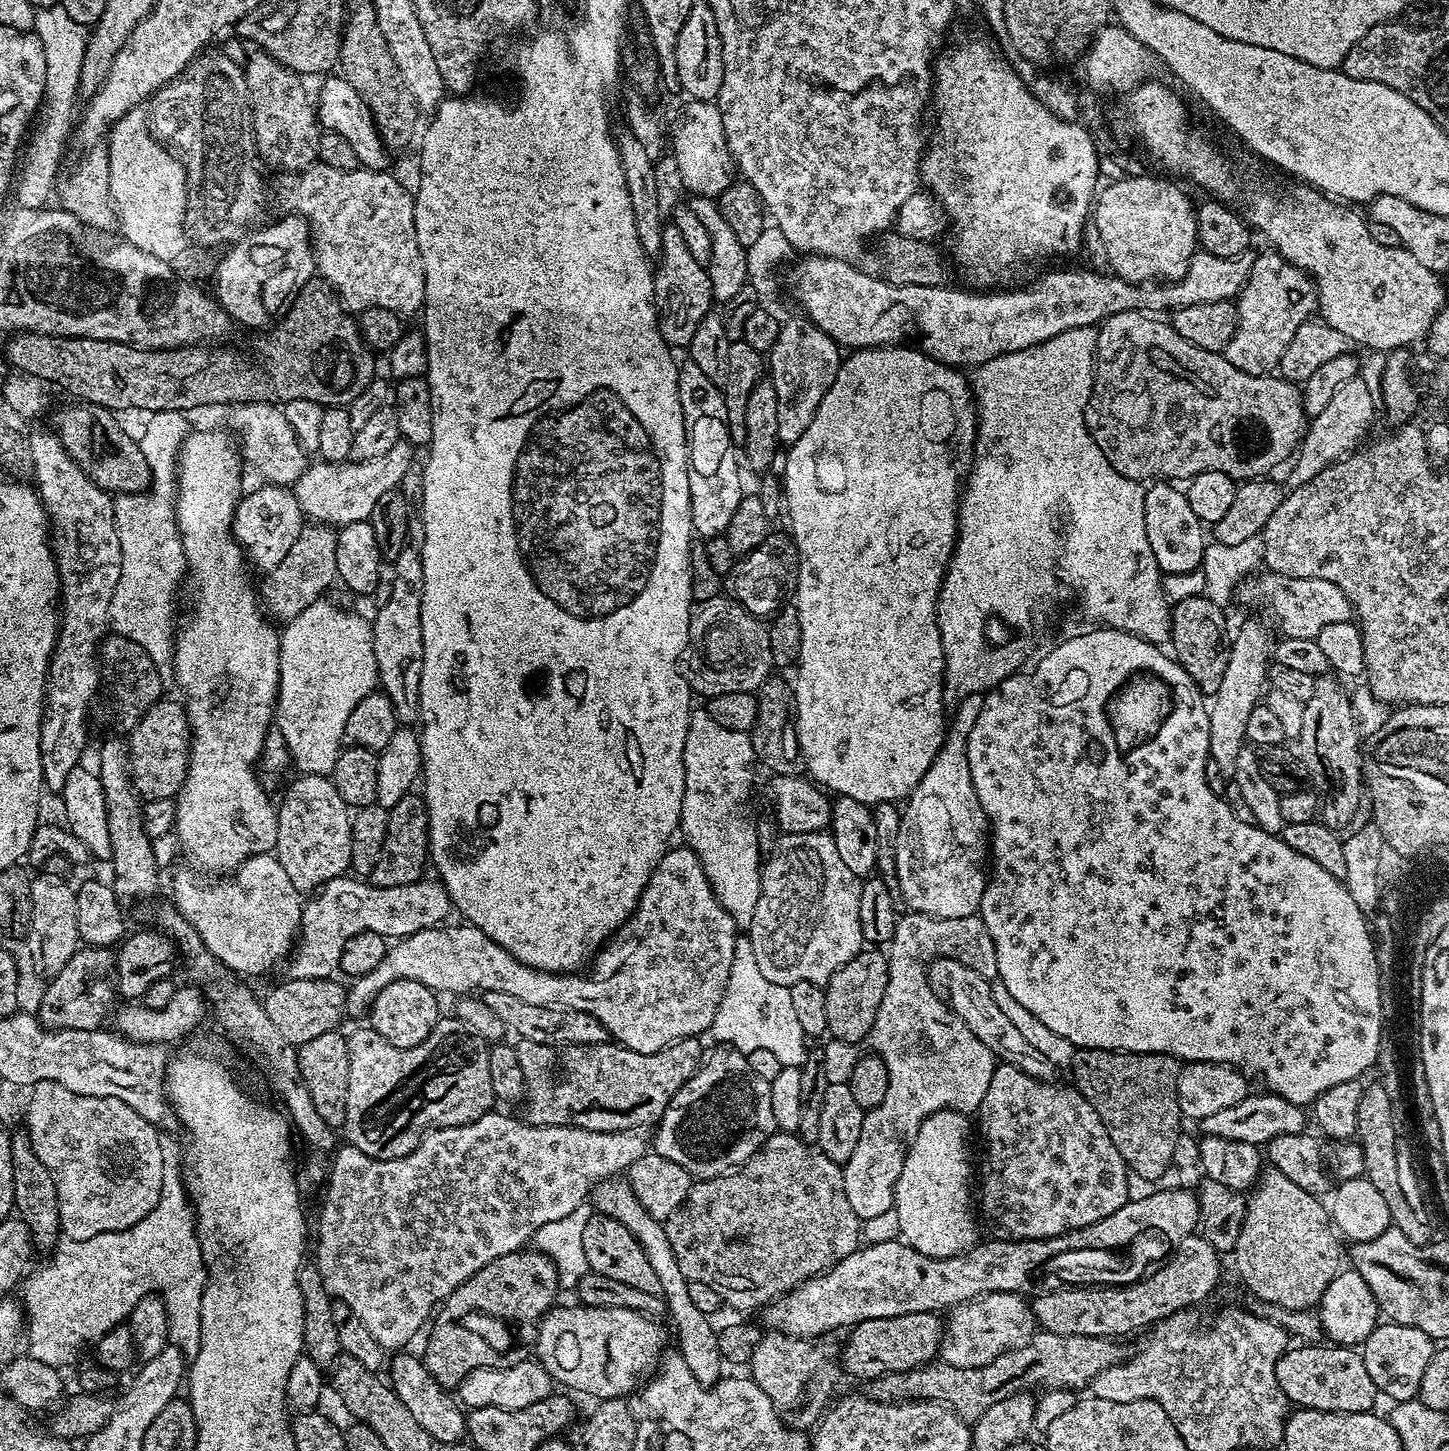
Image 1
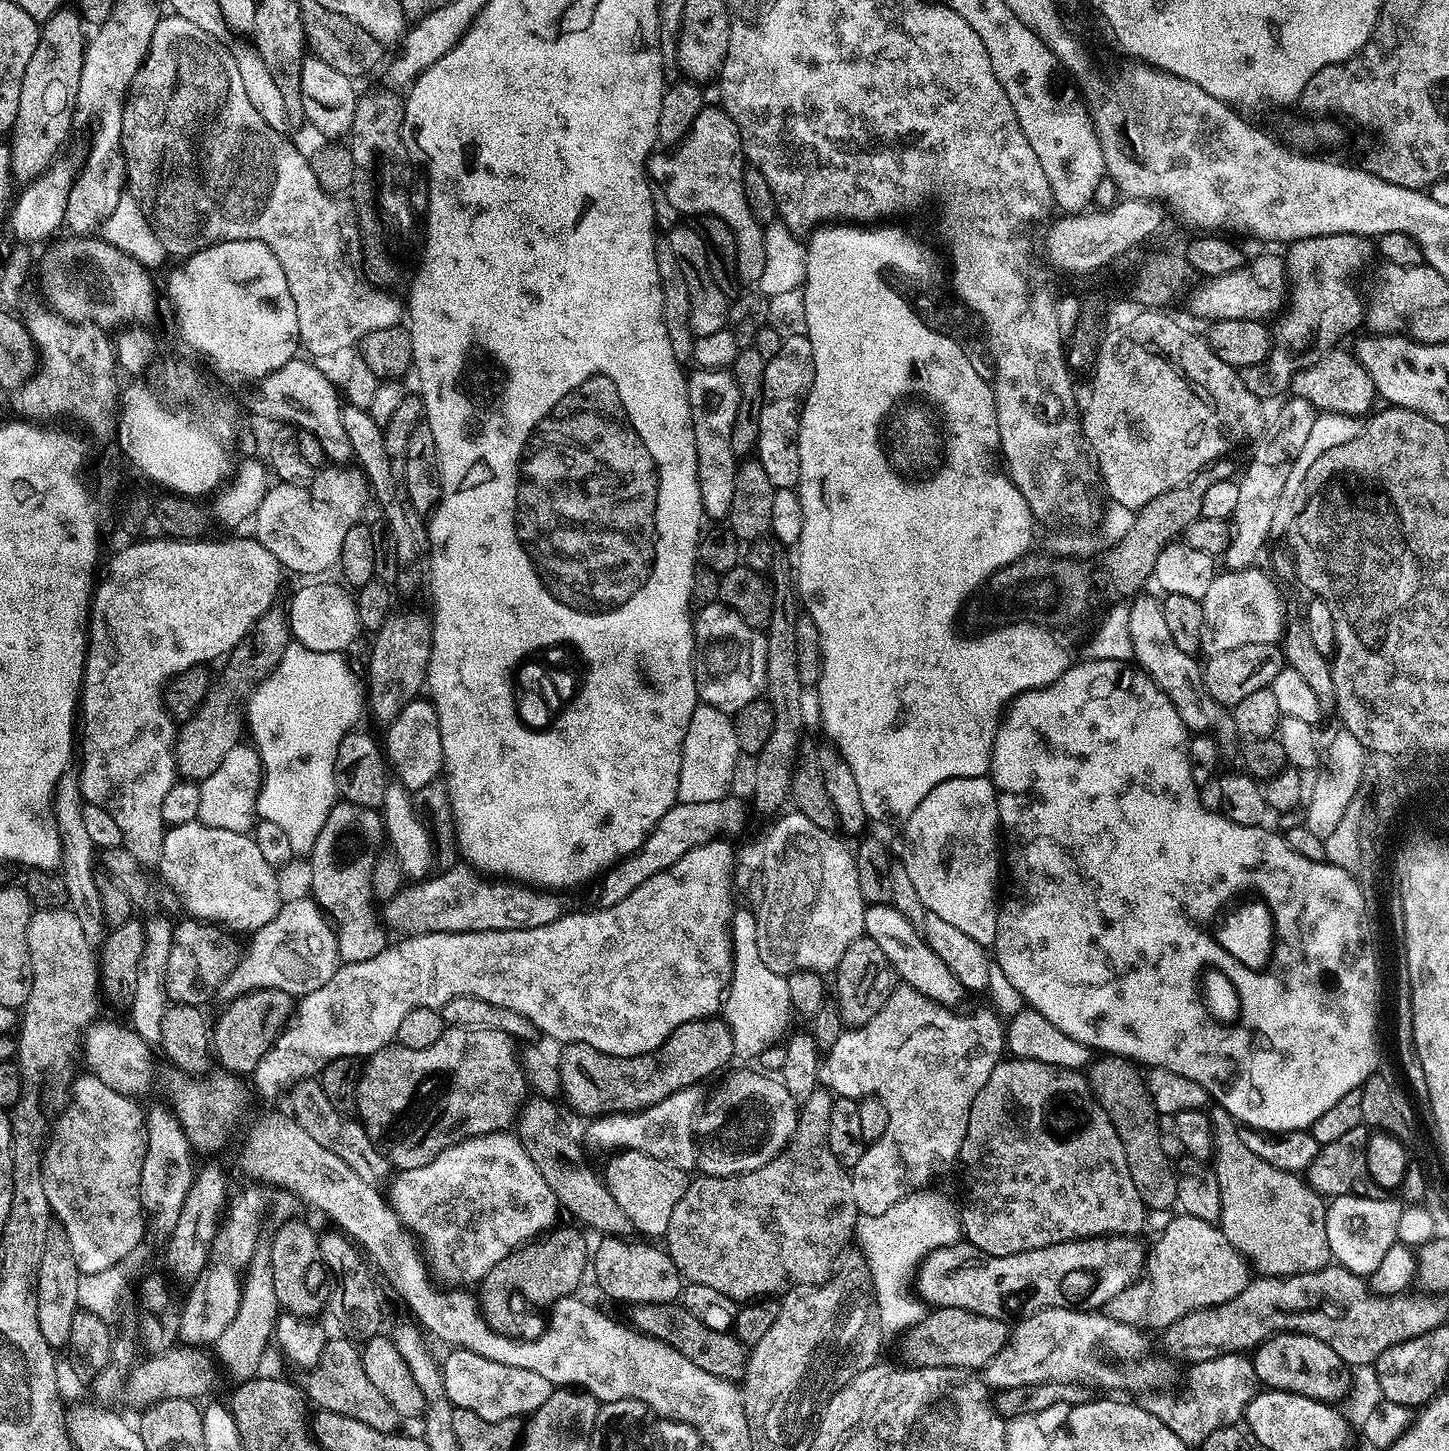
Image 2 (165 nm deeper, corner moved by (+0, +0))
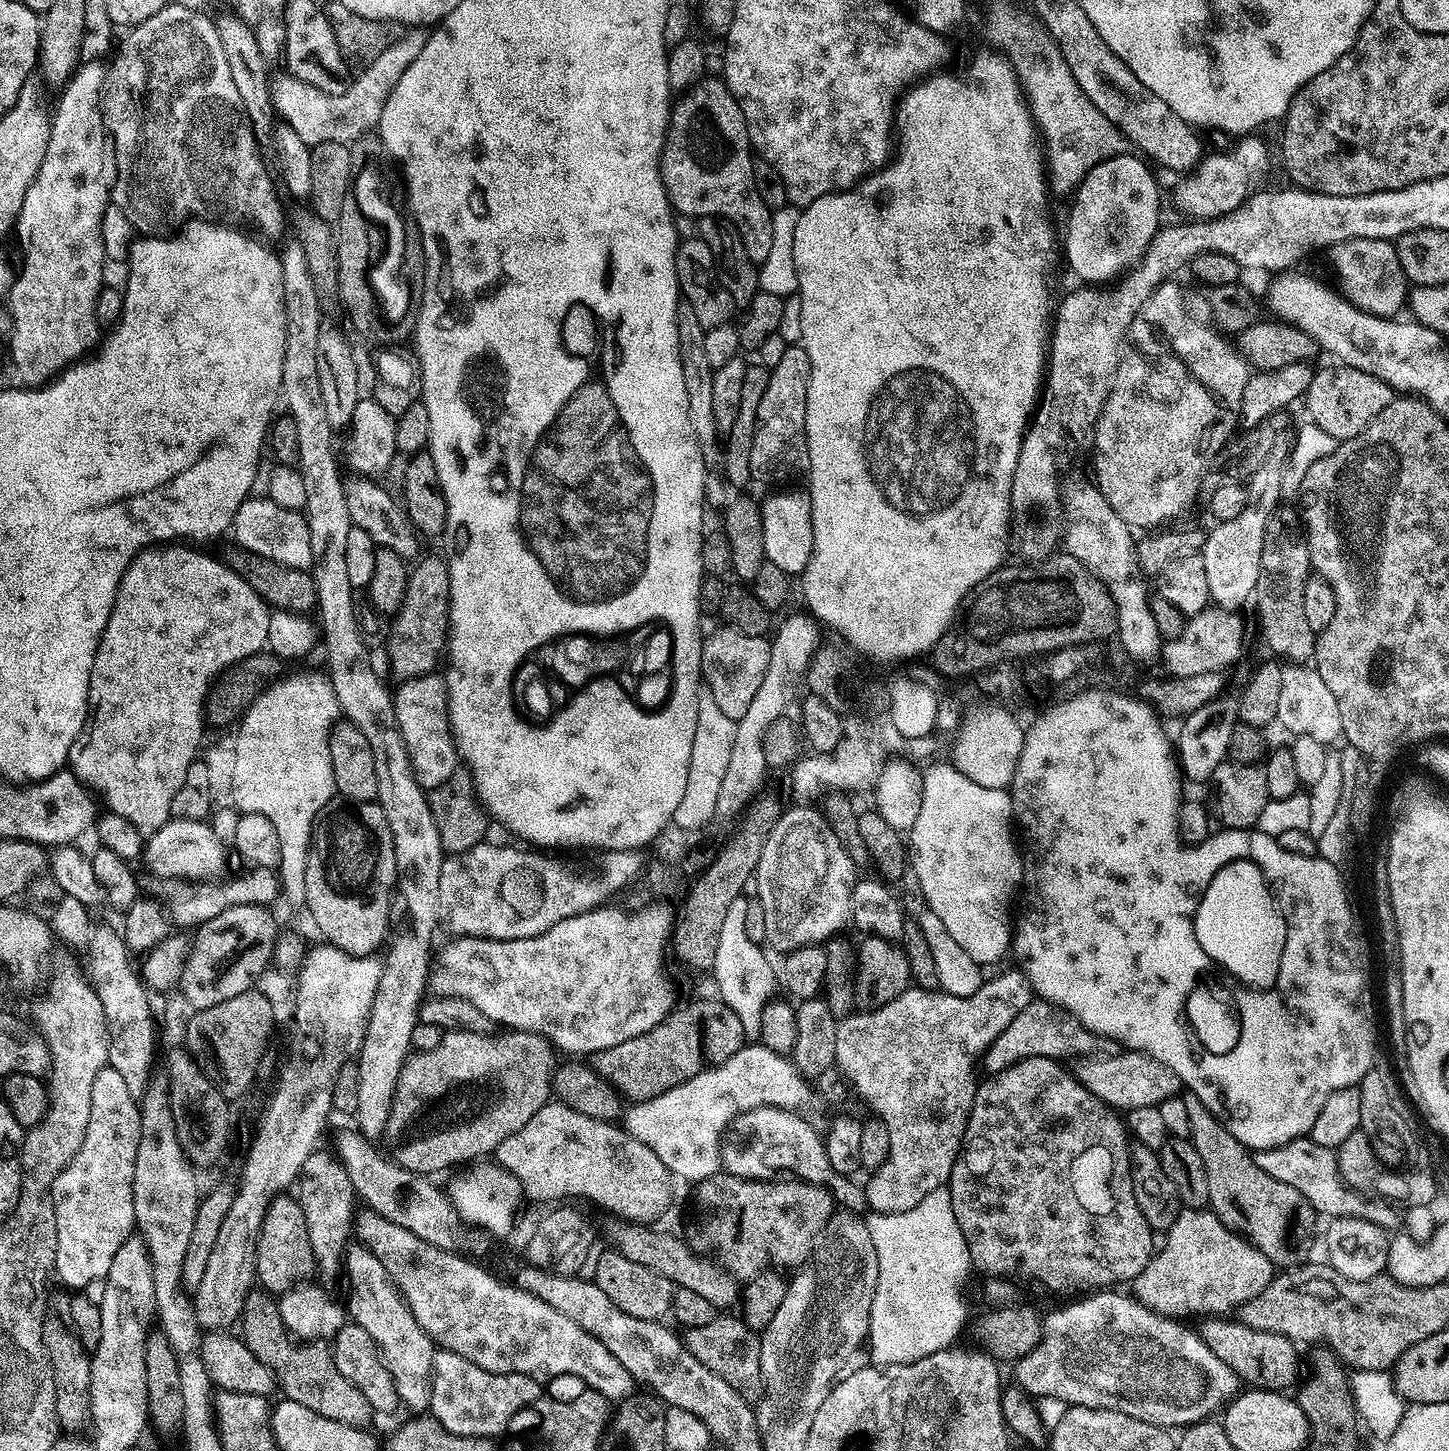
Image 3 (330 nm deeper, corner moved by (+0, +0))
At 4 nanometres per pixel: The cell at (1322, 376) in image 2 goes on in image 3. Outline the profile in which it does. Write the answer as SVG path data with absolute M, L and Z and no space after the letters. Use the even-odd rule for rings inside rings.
M1347 366L1335 367L1324 368L1313 375L1306 401L1308 400L1307 419L1339 442L1362 434L1362 430L1366 430L1366 426L1370 426L1370 422L1374 422L1374 418L1378 418L1386 406L1390 406L1394 393L1389 384L1374 378L1374 374L1366 374Z

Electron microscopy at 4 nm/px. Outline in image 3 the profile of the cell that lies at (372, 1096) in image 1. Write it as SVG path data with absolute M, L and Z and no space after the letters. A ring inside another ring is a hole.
M515 1030L445 1032L442 1042L438 1042L438 1046L434 1046L434 1050L413 1051L402 1066L400 1077L396 1083L396 1094L392 1099L392 1113L386 1129L386 1141L388 1140L389 1148L387 1151L390 1153L391 1159L401 1168L411 1172L433 1174L432 1172L440 1172L443 1168L452 1168L455 1164L464 1164L467 1160L476 1160L479 1156L486 1155L487 1152L488 1155L495 1153L498 1145L506 1142L506 1138L510 1138L510 1134L518 1134L518 1130L522 1130L522 1126L526 1126L526 1122L530 1122L530 1118L534 1118L534 1114L538 1114L538 1110L542 1110L542 1106L553 1099L553 1076L558 1067L556 1056L558 1057L557 1049L545 1036L539 1036L536 1032L517 1032Z

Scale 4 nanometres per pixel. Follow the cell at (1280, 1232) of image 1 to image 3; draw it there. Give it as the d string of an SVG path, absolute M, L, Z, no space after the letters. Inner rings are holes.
M1190 1091L1183 1093L1186 1106L1187 1117L1189 1118L1187 1139L1192 1141L1194 1150L1198 1150L1198 1155L1202 1158L1202 1166L1206 1166L1206 1186L1210 1186L1208 1203L1211 1211L1227 1228L1240 1233L1245 1240L1249 1240L1266 1258L1272 1260L1276 1266L1296 1266L1305 1259L1308 1252L1308 1239L1312 1236L1312 1223L1318 1220L1317 1213L1312 1207L1294 1190L1294 1186L1286 1186L1286 1182L1278 1182L1278 1178L1270 1178L1262 1166L1256 1164L1256 1157L1230 1130L1226 1130L1224 1125L1202 1106L1195 1094Z

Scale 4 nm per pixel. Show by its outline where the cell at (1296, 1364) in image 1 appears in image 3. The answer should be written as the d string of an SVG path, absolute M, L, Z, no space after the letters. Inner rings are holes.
M1220 1314L1205 1315L1201 1319L1204 1321L1201 1322L1200 1328L1198 1327L1198 1335L1202 1342L1206 1342L1206 1346L1210 1346L1211 1352L1217 1358L1222 1358L1222 1362L1226 1362L1226 1366L1230 1366L1230 1370L1234 1370L1234 1374L1240 1381L1256 1390L1288 1390L1292 1383L1294 1383L1293 1385L1297 1383L1297 1345L1293 1341L1286 1339L1282 1334L1274 1334L1266 1330L1254 1330L1250 1326L1246 1326L1243 1319L1228 1319L1232 1318L1225 1318Z

